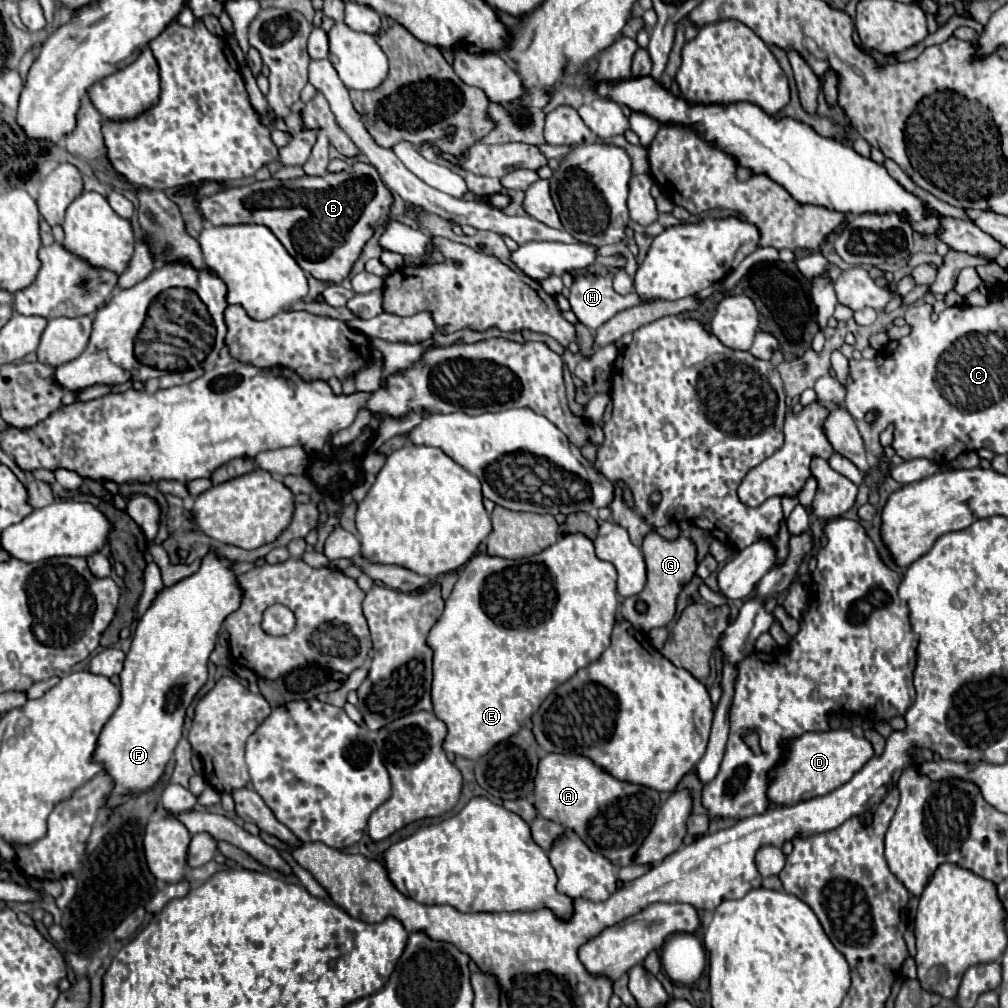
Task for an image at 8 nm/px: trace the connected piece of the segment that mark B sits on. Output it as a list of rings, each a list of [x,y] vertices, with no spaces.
[[[355,162],[341,172],[325,176],[303,176],[293,180],[269,178],[251,186],[227,188],[199,204],[201,214],[213,226],[221,224],[263,224],[267,226],[295,262],[313,278],[343,282],[363,246],[375,232],[375,222],[389,216],[393,194],[381,174],[369,162]]]

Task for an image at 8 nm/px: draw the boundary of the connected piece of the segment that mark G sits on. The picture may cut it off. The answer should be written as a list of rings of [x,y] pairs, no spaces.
[[[649,532],[643,540],[643,556],[647,564],[647,584],[643,592],[639,592],[633,600],[643,602],[647,606],[645,612],[637,612],[635,606],[621,606],[621,614],[625,620],[629,620],[637,630],[649,632],[659,626],[667,626],[675,616],[675,600],[681,588],[693,578],[697,570],[695,562],[695,544],[689,538],[677,538],[677,540],[665,540],[657,532]]]

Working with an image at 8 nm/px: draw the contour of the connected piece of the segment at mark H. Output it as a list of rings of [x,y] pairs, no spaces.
[[[613,270],[573,276],[569,304],[579,322],[591,330],[605,324],[605,320],[613,318],[617,312],[641,302],[637,292],[621,296],[613,290]]]

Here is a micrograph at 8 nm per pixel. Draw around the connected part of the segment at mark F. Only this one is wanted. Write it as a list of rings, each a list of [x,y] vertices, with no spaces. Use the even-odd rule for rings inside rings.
[[[207,554],[197,574],[171,588],[163,588],[141,616],[119,674],[121,702],[103,726],[93,752],[93,762],[101,764],[113,780],[113,788],[105,798],[105,812],[151,790],[173,756],[181,740],[185,710],[207,682],[207,662],[219,628],[225,616],[241,604],[241,588],[237,574],[229,570],[231,564],[215,554]]]

